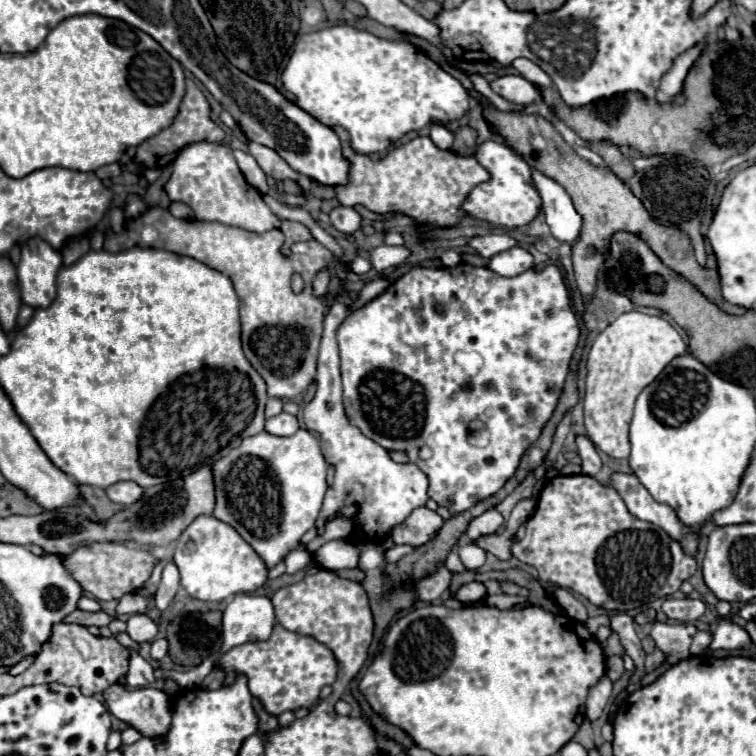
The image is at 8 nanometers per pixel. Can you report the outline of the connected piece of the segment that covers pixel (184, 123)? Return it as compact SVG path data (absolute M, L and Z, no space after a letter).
M188 79L186 81L186 95L180 103L178 115L174 117L172 125L168 125L166 129L162 129L158 135L154 135L152 139L146 139L142 145L138 145L136 151L136 161L140 161L146 167L164 167L170 161L174 161L174 157L178 155L178 151L190 143L196 141L210 141L210 143L220 143L224 139L224 131L210 119L210 107L208 101L204 97L204 93L198 89L198 85Z

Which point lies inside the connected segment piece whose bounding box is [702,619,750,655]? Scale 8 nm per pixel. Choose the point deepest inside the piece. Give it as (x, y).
(728, 635)

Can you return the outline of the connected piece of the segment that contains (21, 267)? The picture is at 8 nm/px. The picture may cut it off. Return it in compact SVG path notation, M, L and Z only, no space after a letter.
M32 237L22 247L18 263L18 285L22 301L30 307L48 307L56 297L56 275L62 267L62 255L46 241Z

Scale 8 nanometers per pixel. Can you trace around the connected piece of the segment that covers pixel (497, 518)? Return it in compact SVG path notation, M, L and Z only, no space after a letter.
M488 509L488 511L484 511L480 517L476 517L476 519L472 519L472 523L468 525L468 529L466 529L466 541L472 541L472 539L476 539L476 537L480 537L480 535L488 535L488 533L496 533L496 529L500 527L504 523L504 519L502 519L502 515L496 511L496 509Z

